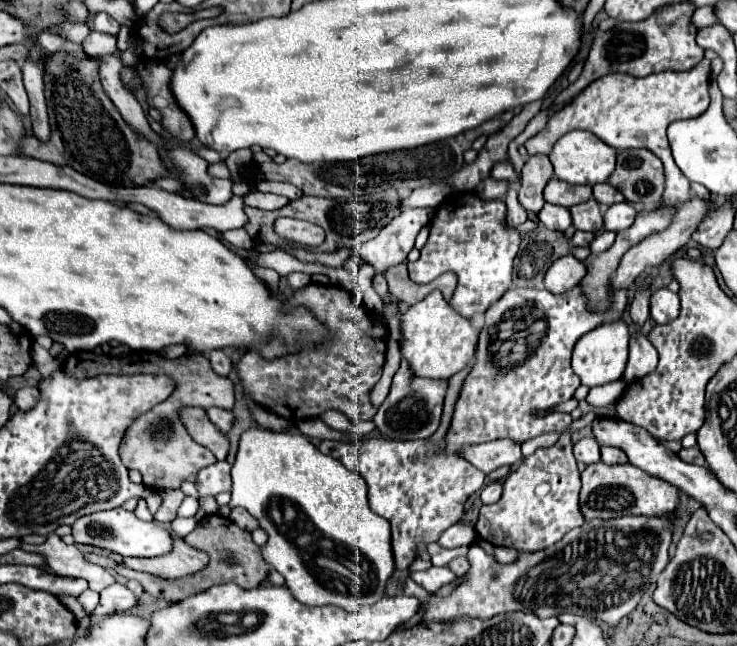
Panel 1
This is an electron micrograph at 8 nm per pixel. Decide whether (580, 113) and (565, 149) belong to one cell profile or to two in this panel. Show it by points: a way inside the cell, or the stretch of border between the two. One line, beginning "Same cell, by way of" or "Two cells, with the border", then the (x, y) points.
Two cells, with the border (549, 156), (556, 142), (561, 137), (576, 130), (590, 131), (617, 151)

